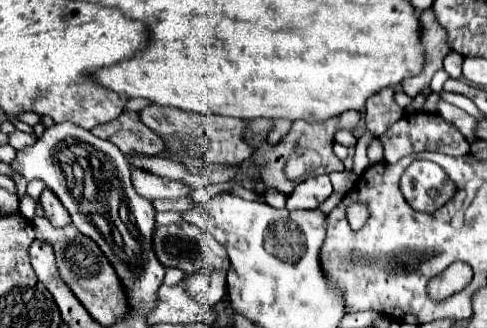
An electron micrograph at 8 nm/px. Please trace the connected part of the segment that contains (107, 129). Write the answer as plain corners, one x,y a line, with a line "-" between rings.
123,112
119,118
101,124
91,130
97,138
113,142
125,156
131,154
161,154
165,150
163,142
155,132
147,130
143,122
139,122
139,114

